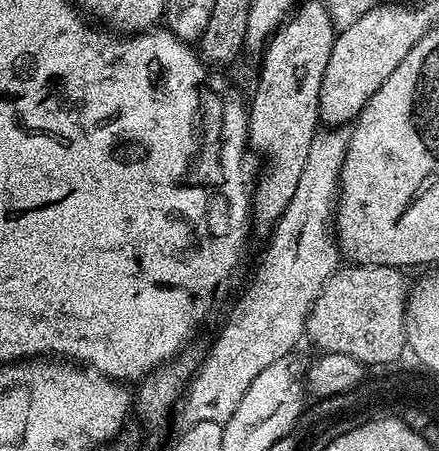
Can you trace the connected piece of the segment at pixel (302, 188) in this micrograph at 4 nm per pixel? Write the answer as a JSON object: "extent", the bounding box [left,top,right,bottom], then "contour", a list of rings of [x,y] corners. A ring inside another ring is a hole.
{"extent":[180,127,349,425],"contour":[[[341,127],[319,131],[315,135],[299,184],[295,186],[295,195],[291,195],[291,203],[287,203],[287,211],[283,211],[283,215],[268,234],[269,246],[266,247],[265,254],[257,265],[249,290],[230,311],[221,334],[214,339],[205,362],[199,365],[193,374],[192,381],[189,382],[188,389],[185,390],[183,404],[180,406],[181,417],[185,423],[194,425],[200,421],[210,421],[224,425],[227,419],[231,419],[231,415],[235,415],[235,407],[239,407],[243,395],[247,395],[247,387],[255,383],[255,375],[259,375],[259,371],[267,371],[271,363],[290,356],[294,352],[292,349],[300,343],[301,337],[303,341],[306,336],[305,320],[309,318],[311,307],[343,261],[333,228],[335,202],[338,200],[341,188],[341,168],[348,142],[349,133]]]}

